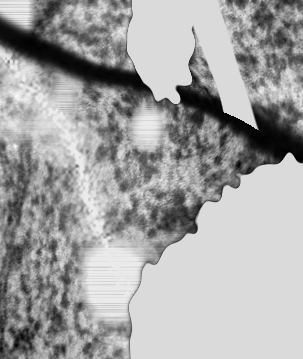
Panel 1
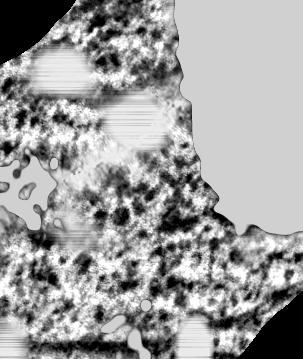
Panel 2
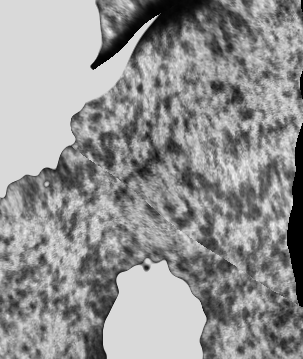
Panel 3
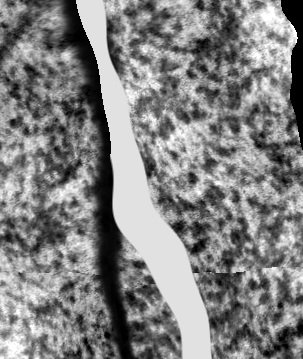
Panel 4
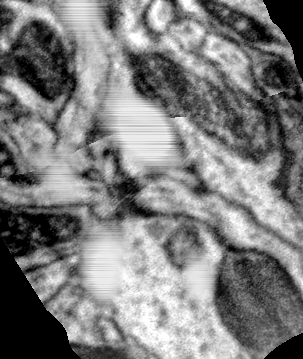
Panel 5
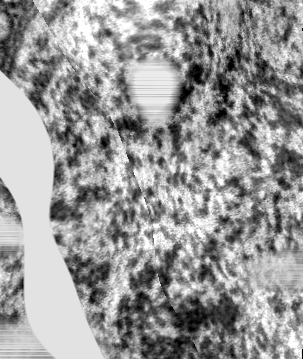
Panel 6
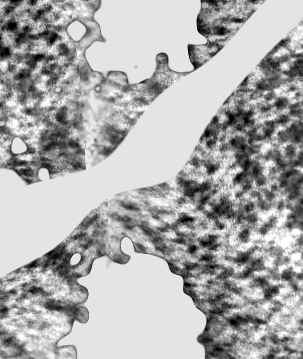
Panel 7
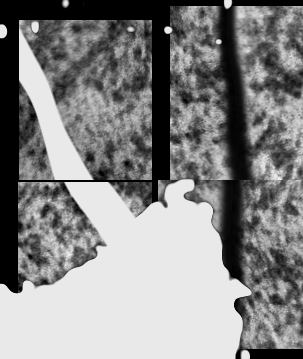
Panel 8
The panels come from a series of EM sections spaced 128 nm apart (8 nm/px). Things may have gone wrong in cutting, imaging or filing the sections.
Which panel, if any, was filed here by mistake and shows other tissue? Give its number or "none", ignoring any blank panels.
5

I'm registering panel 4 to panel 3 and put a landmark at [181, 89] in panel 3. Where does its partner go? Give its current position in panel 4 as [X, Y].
[172, 160]

